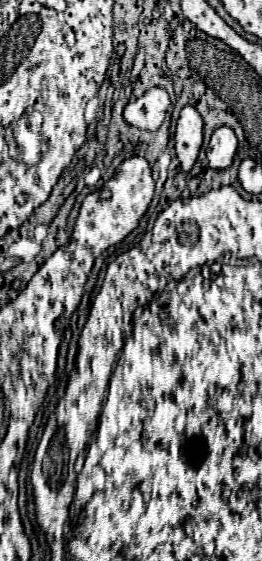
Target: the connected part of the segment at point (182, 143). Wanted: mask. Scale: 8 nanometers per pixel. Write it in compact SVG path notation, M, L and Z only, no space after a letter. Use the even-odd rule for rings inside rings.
M184 106L176 124L176 156L180 168L190 172L198 160L202 148L202 116L194 106Z

